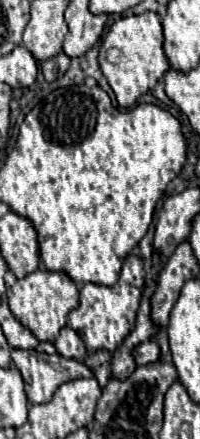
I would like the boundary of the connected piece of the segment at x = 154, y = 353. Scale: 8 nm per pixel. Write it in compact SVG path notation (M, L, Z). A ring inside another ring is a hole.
M147 341L147 343L139 343L133 347L131 351L133 359L137 365L149 365L149 363L155 363L159 361L159 347L155 341Z

